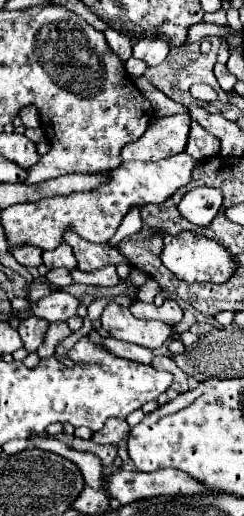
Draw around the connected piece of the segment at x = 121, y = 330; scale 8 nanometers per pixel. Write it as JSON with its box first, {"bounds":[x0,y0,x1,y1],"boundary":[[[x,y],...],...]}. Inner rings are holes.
{"bounds":[100,304,172,350],"boundary":[[[108,304],[100,322],[102,328],[106,328],[114,338],[146,346],[150,350],[160,348],[172,334],[172,328],[168,324],[158,320],[140,320],[120,304]]]}

